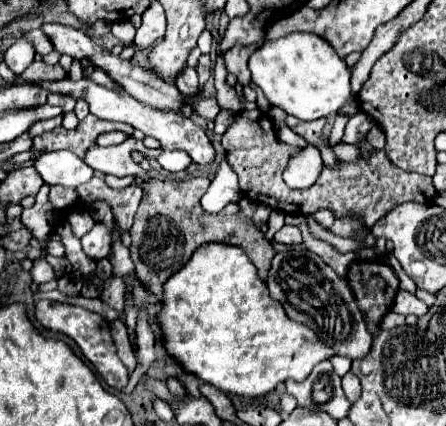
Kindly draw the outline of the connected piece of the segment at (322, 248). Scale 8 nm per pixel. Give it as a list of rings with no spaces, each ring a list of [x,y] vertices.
[[[285,214],[285,224],[291,224],[291,226],[301,228],[301,236],[303,236],[303,246],[305,246],[305,250],[321,256],[321,258],[337,272],[337,276],[343,276],[343,280],[347,278],[349,264],[353,264],[353,260],[357,260],[357,254],[355,254],[355,252],[341,254],[333,244],[315,238],[315,236],[311,234],[311,230],[309,230],[309,224],[307,224],[305,216]]]

